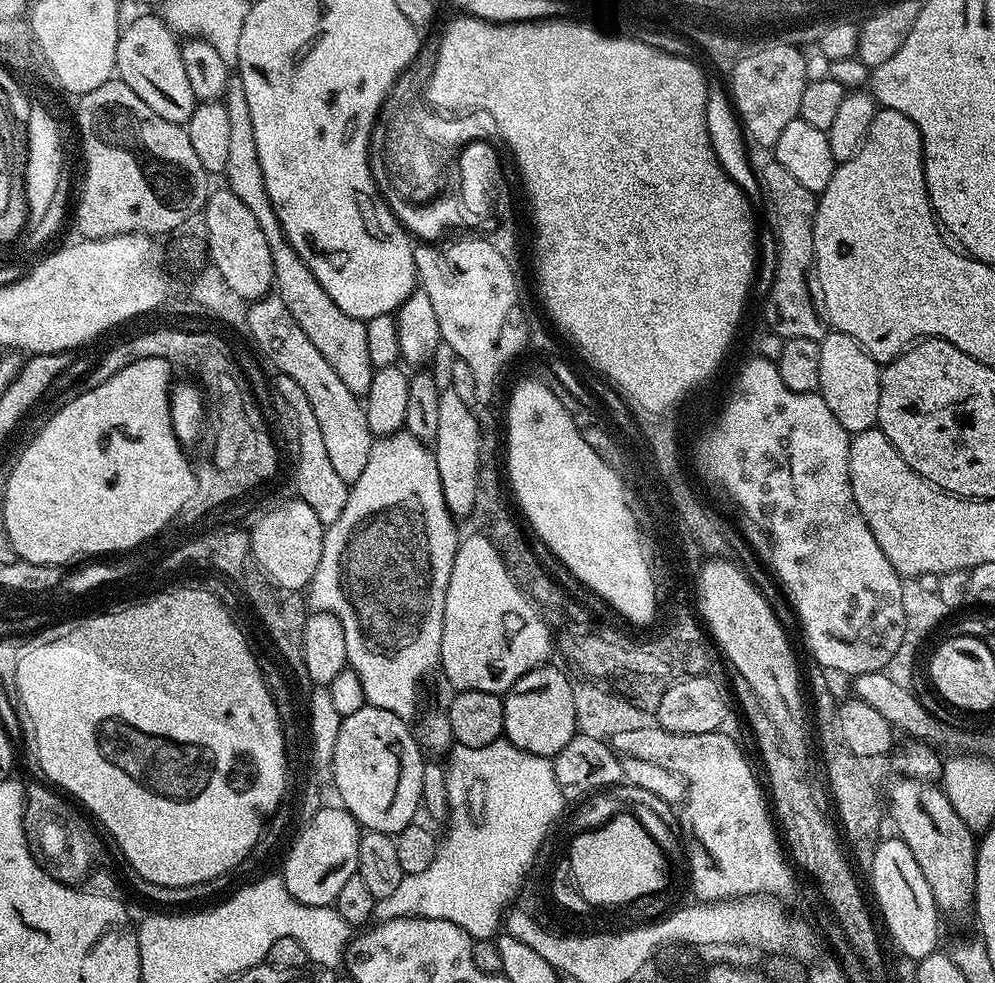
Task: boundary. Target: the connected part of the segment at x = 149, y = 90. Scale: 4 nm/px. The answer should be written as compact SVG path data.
M149 15L129 19L118 38L115 75L130 86L130 90L134 90L134 94L154 110L154 114L166 118L166 122L184 126L194 114L198 102L194 98L194 90L190 90L186 69L182 67L180 45L177 33L163 19Z

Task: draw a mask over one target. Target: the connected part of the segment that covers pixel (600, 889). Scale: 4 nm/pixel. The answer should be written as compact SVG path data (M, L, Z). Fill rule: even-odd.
M628 812L609 815L596 828L585 828L568 844L566 859L583 898L592 906L628 904L643 896L652 896L664 888L668 880L668 864L664 852L646 834L646 823Z

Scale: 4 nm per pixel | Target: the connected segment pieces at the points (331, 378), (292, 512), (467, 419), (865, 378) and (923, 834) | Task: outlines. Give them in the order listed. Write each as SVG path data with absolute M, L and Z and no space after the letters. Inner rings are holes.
M269 294L253 300L247 305L247 312L251 341L264 351L265 358L277 368L275 371L279 375L298 382L302 394L306 394L306 399L310 401L310 410L314 410L314 419L322 430L322 439L338 478L349 486L358 482L362 470L366 470L366 462L370 462L370 450L374 443L361 397L355 396L342 383L334 366L322 358L314 342L306 338L302 326L294 322L294 314L286 310L286 302L282 302L280 296Z
M291 498L285 504L272 508L256 525L251 525L250 535L252 537L252 558L255 563L268 568L272 575L268 578L275 587L285 588L291 592L300 592L307 589L311 584L314 574L318 570L318 562L322 558L322 546L324 545L324 533L326 526L318 522L314 510L306 506L299 498Z
M451 386L445 387L438 402L438 438L434 445L436 461L438 462L438 478L442 482L442 494L446 498L446 506L453 517L471 517L474 510L474 500L478 489L479 474L482 469L480 455L482 455L482 438L479 434L478 421L473 412L473 405L462 402L458 394L454 394Z
M829 330L820 341L820 359L818 361L818 389L820 397L834 410L834 418L842 426L855 434L868 428L877 427L878 390L880 389L881 365L850 334Z
M901 779L901 784L896 784L888 792L886 798L886 812L892 815L892 824L896 827L895 835L906 846L910 846L910 854L914 854L914 862L922 870L926 882L930 885L930 894L934 894L936 908L945 917L964 916L973 911L976 899L976 850L977 837L969 829L962 818L947 800L947 794L940 786L935 786L927 780Z

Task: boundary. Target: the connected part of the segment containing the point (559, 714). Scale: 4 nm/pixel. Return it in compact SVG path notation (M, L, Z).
M535 668L522 674L522 678L518 678L518 682L514 682L512 687L502 696L505 710L503 739L518 746L518 750L555 758L562 750L562 746L566 746L566 742L570 742L578 732L575 722L574 690L565 683L565 679L566 675L563 674L562 670L555 668L549 668L545 671Z

